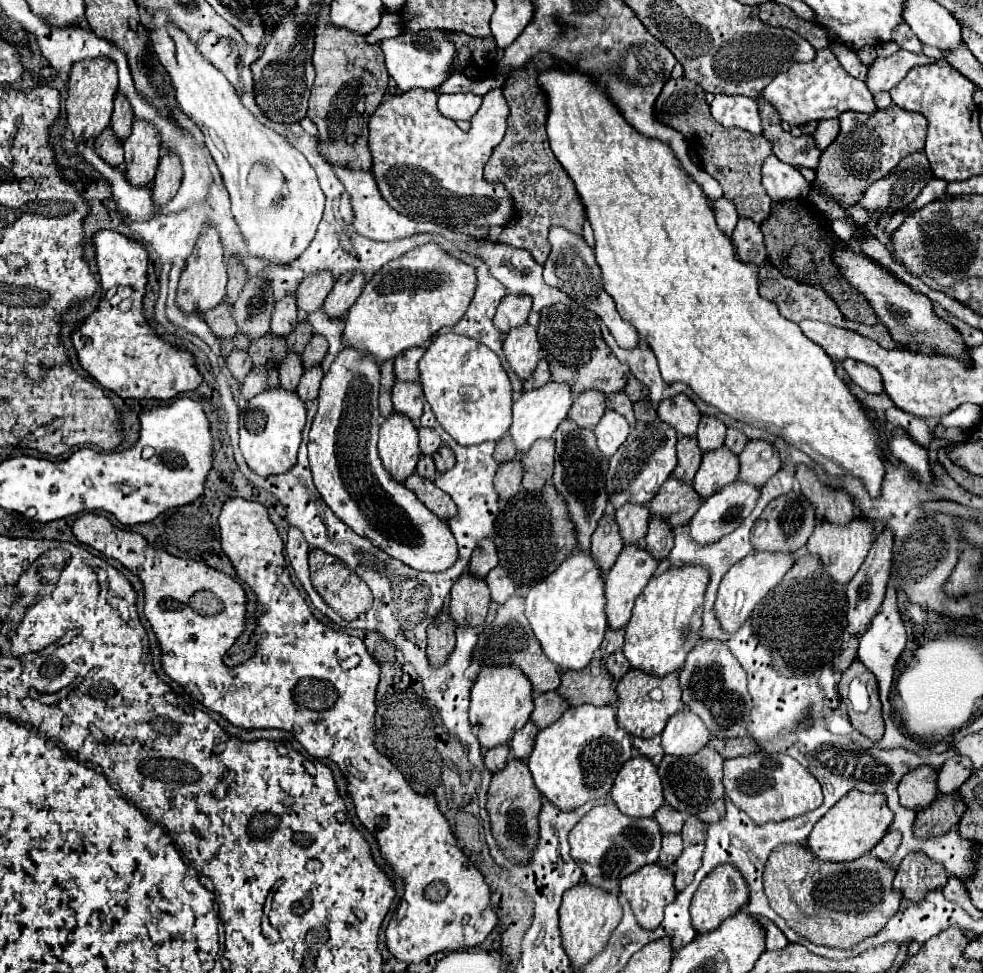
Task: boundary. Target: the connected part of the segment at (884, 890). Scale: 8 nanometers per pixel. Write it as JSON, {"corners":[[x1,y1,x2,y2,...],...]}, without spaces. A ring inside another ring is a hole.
{"corners":[[780,845,770,855,770,861,764,869,764,891,770,901,770,907,794,929,800,937,834,949,854,949,860,941,874,937,884,925,898,913,898,905,902,895,892,889,894,869,890,863,880,861,872,853,862,855,848,865,816,861,816,857,802,845]]}

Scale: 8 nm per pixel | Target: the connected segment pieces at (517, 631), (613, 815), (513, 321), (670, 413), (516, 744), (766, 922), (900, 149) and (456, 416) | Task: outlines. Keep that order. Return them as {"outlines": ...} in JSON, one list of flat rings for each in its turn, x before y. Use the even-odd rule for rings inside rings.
{"outlines":[[[514,595,506,605,498,607,496,619,484,627,484,631,478,635,478,643,474,647,472,659,478,659,480,665,514,665,518,667,532,683,532,689,536,693,546,693,554,691,560,685,560,675,562,671,558,665,554,667,548,657,542,653,538,639,534,637,528,619,524,617,524,599]],[[616,805,592,807,580,823,570,831,570,855,584,873,584,883,604,891,616,891,620,881,644,865,658,861,662,833,654,819,634,819,618,811]],[[506,295,502,303,498,305,498,311,494,315,494,327,500,333,508,333,514,327,526,325,528,313,532,309,530,297,518,297,518,295]],[[678,395,678,397,662,401,656,413,664,423,674,427,676,433,682,437,694,437,698,421,702,417,696,405,686,395]],[[530,721,522,729,518,729,518,733,514,733,514,737,510,741,510,755,518,761,526,761,528,755,532,753,536,733,538,731,534,729,534,725,530,725]],[[756,915,756,919,758,919,758,923,764,927,764,931,766,931,766,951,786,949,788,939,782,935,782,931,780,931,770,919,766,919,766,917,762,917,762,915]],[[890,105,886,109,878,109,874,115,846,111,838,117,838,121,840,133,834,143,822,151,812,189,816,189,822,197,838,203,842,209,854,205,874,183,874,179,890,173,900,163,900,159,910,153,924,151,928,119,922,113]],[[440,333,432,339,432,345,420,359,418,369,428,405,438,423,458,445,470,447,504,437,512,417,512,387,494,351,470,337]]]}

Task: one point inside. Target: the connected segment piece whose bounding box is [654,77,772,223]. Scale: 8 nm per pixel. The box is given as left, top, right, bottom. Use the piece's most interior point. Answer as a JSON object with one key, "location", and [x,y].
{"location":[734,157]}

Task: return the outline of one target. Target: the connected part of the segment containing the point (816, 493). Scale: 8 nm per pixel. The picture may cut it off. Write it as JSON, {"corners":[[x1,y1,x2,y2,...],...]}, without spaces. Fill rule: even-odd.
{"corners":[[800,465,796,471,796,479,800,483,800,491,808,499,810,505,814,505,816,517,830,521,834,525,848,525,854,519,854,505,850,501,850,495,840,489,830,489,826,485,820,485,814,477,814,473]]}

